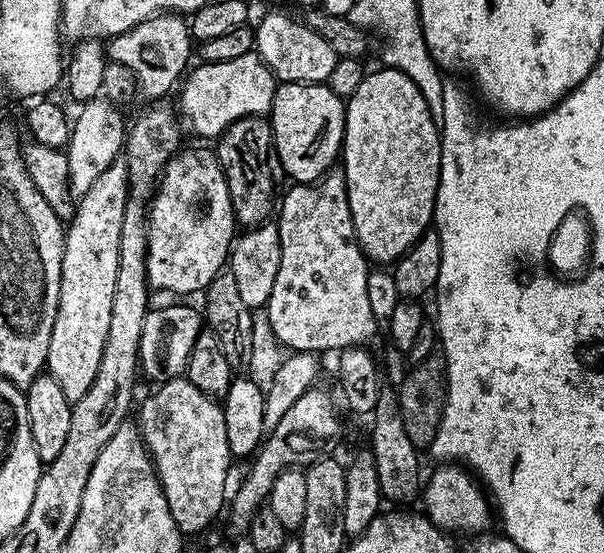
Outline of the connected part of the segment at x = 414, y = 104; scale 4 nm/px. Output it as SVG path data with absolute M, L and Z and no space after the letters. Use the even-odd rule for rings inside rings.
M388 68L380 69L375 71L374 74L366 73L359 86L355 88L354 94L349 96L345 102L345 141L343 143L343 162L345 158L345 166L343 165L343 173L347 184L347 196L351 204L351 216L355 224L355 236L361 250L370 263L389 262L388 264L393 264L425 235L426 230L430 229L433 209L437 203L439 176L441 175L441 131L438 119L431 116L431 112L427 108L427 100L423 100L423 92L419 92L416 84L403 72Z

